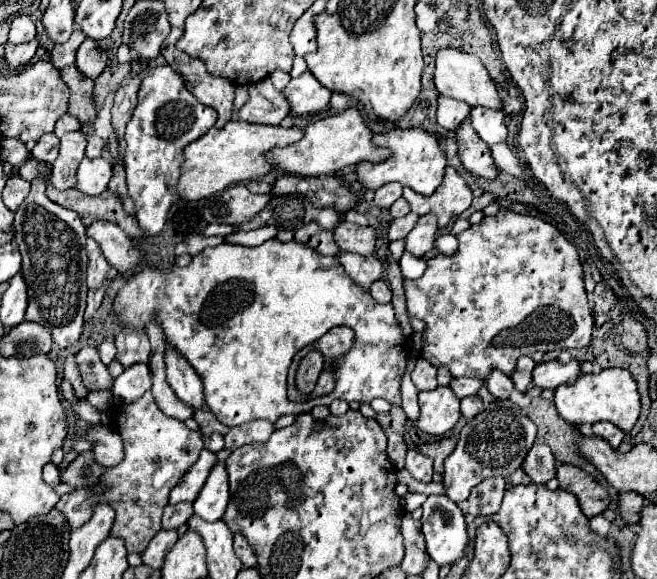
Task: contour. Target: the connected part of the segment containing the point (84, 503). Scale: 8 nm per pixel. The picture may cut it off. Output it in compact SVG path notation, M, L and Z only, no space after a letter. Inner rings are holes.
M149 391L133 405L121 403L113 407L113 429L123 437L125 459L123 463L109 467L105 471L105 477L101 477L101 483L107 485L107 491L103 495L91 495L89 489L77 489L73 495L63 495L61 501L57 503L57 509L65 513L69 527L77 529L91 517L93 503L97 501L111 503L117 513L111 535L125 539L125 547L129 553L143 553L147 543L161 529L161 515L163 515L163 507L169 503L169 491L179 481L179 475L183 475L189 469L189 465L197 461L203 449L203 437L197 431L187 429L185 423L173 417L167 417L157 407ZM169 461L175 463L177 477L173 477L165 487L155 489L151 485L151 477L157 467Z

